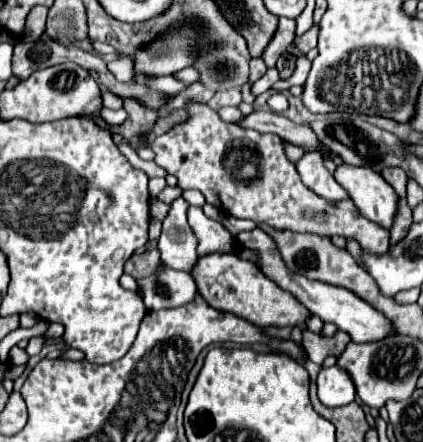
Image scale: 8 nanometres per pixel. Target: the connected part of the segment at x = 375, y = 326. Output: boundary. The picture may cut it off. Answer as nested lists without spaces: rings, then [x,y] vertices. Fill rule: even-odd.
[[[254,228],[250,232],[240,232],[236,236],[236,240],[242,244],[242,246],[248,246],[252,250],[258,250],[258,266],[260,270],[270,278],[274,280],[278,286],[282,286],[284,290],[292,292],[312,314],[316,314],[322,322],[332,322],[336,324],[342,332],[348,332],[352,342],[380,342],[388,336],[396,336],[398,332],[394,330],[392,322],[382,314],[378,312],[376,308],[370,308],[370,304],[366,300],[360,300],[360,296],[356,296],[354,292],[346,290],[346,288],[340,288],[340,286],[332,286],[332,284],[324,284],[324,282],[316,282],[316,280],[308,280],[304,276],[298,276],[294,272],[290,272],[278,250],[276,250],[276,244],[272,242],[272,238],[268,234],[264,234],[262,230]]]

